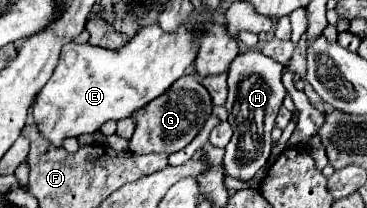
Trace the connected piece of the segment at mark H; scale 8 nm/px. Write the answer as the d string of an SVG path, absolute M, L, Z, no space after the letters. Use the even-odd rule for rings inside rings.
M260 50L242 52L232 60L228 68L228 100L224 106L228 110L228 122L234 130L234 136L228 142L224 154L226 176L246 182L252 180L262 166L266 166L272 148L270 132L274 128L274 118L286 96L282 74L282 64L264 56Z

